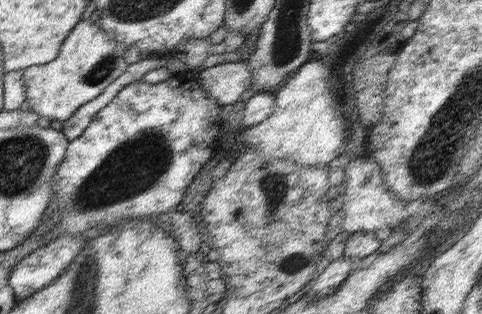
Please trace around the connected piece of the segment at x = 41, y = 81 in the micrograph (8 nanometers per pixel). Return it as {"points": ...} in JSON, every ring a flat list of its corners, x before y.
{"points":[[99,18,98,23,94,23,92,19,80,21,62,42,54,61,23,70,26,100,31,110,50,121,63,122,70,119,78,108,96,99,110,83,126,71,127,51,125,43,108,39,101,28]]}

